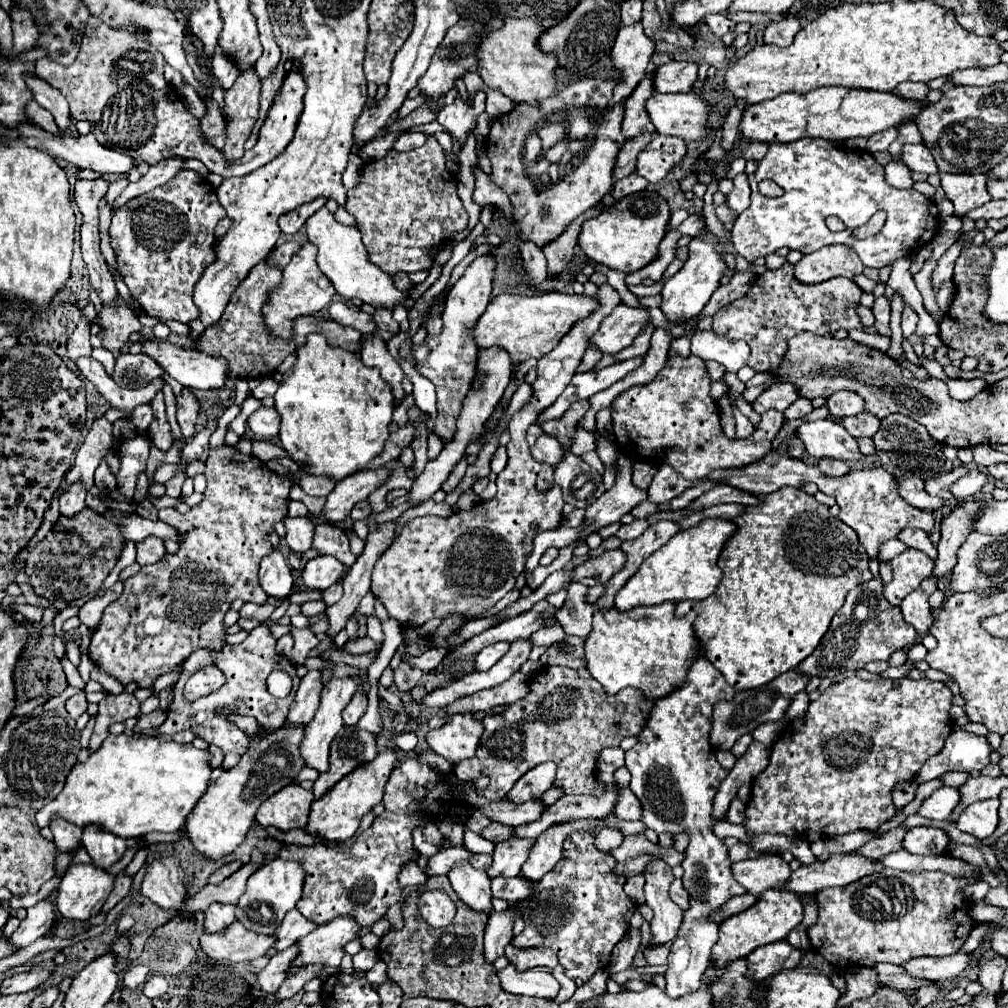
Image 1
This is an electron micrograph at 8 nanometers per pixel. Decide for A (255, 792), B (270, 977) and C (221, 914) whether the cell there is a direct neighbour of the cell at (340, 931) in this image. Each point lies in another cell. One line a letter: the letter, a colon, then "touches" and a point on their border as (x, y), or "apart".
A: apart
B: touches (290, 960)
C: apart

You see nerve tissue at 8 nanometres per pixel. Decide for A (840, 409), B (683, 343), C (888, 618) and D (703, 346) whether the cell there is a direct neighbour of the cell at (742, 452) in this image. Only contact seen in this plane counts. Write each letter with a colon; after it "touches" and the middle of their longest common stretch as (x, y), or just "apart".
A: apart
B: touches (679, 354)
C: apart
D: touches (698, 356)

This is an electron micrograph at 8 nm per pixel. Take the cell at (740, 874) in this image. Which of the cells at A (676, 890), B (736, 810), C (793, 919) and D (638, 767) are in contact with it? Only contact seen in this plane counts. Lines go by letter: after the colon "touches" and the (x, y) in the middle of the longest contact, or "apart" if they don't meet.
A: apart
B: apart
C: touches (770, 888)
D: touches (736, 880)

